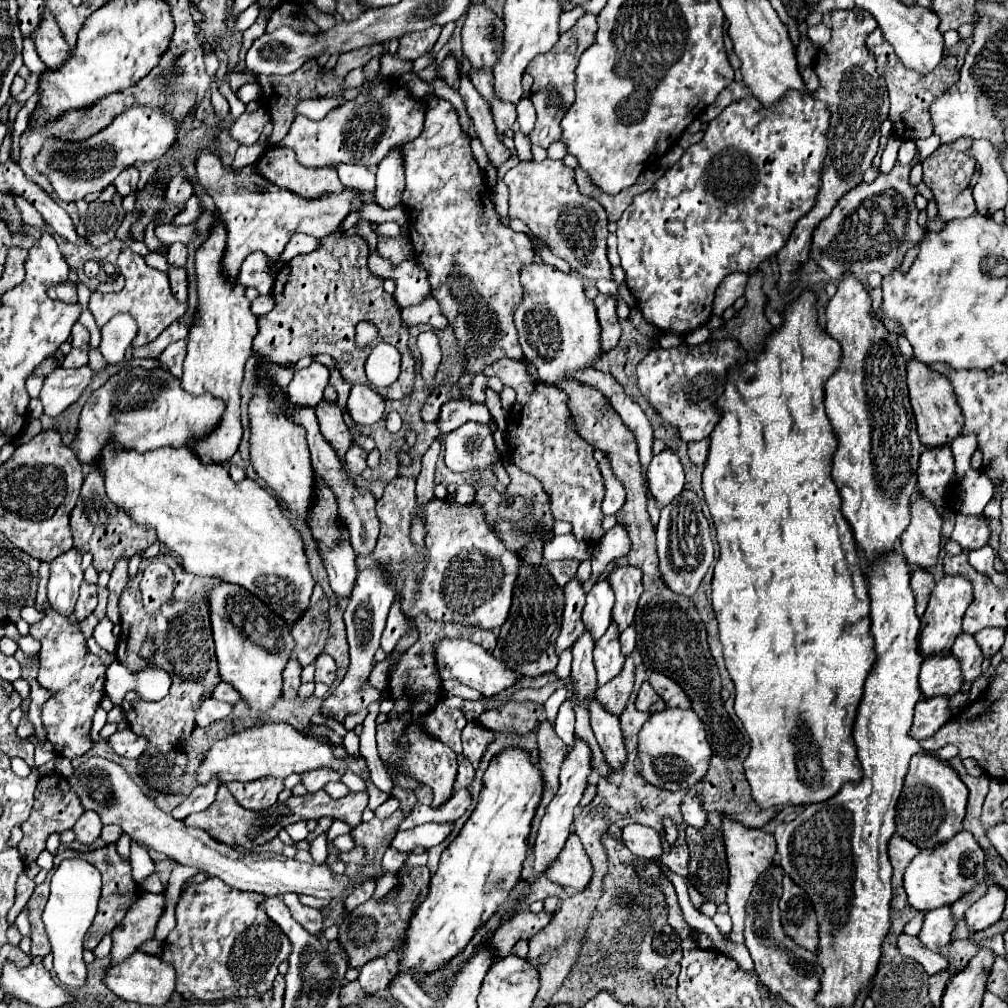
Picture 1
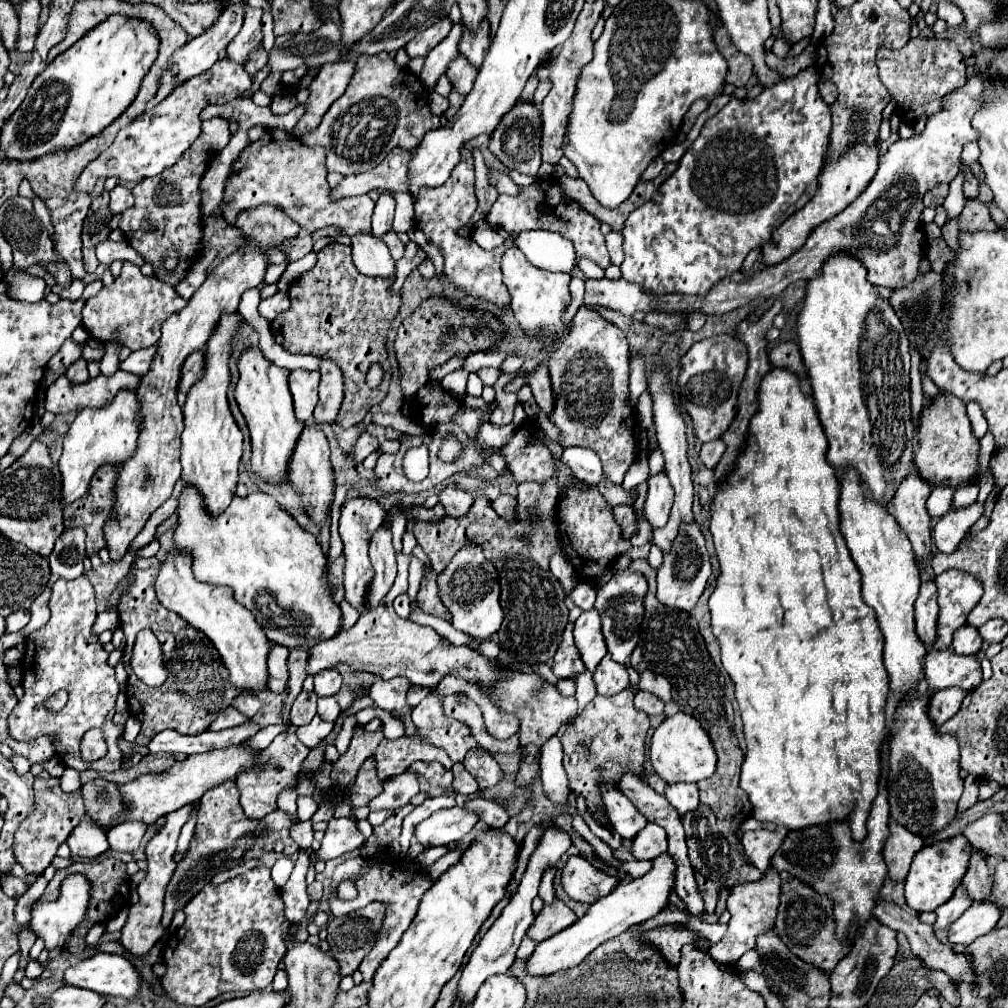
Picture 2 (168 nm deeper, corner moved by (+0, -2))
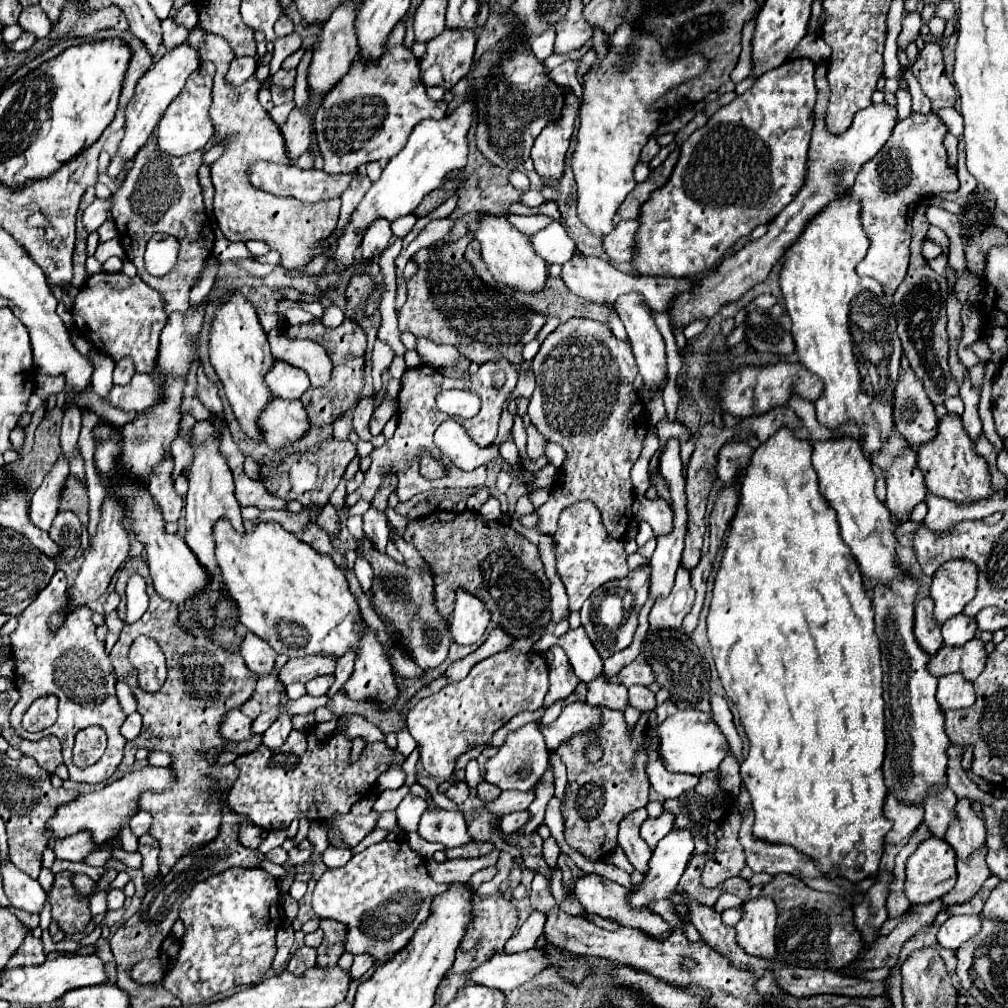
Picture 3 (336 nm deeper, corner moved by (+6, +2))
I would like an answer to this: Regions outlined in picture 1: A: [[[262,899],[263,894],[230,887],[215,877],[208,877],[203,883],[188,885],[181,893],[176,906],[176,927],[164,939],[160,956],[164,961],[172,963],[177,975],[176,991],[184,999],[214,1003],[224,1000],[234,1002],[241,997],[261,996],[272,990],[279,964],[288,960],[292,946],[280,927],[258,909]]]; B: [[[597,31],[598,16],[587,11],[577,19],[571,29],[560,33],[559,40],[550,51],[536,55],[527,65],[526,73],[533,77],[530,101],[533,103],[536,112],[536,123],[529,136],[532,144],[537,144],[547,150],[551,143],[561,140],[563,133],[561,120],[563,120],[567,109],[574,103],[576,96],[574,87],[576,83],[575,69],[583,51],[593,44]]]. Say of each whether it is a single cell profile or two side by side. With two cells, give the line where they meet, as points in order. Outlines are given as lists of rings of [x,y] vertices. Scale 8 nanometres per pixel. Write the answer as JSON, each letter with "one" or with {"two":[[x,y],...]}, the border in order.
{"A":"one","B":"one"}

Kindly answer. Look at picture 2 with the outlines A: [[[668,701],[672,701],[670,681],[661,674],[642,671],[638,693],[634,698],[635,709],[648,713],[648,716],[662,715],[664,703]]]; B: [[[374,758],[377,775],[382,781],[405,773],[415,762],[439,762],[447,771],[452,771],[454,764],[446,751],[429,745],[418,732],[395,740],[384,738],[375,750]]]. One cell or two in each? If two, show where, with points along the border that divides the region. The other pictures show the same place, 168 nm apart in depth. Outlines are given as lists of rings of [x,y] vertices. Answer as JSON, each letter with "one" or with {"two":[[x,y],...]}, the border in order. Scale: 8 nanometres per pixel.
{"A":{"two":[[638,690],[646,690],[658,696],[664,702]]},"B":"one"}

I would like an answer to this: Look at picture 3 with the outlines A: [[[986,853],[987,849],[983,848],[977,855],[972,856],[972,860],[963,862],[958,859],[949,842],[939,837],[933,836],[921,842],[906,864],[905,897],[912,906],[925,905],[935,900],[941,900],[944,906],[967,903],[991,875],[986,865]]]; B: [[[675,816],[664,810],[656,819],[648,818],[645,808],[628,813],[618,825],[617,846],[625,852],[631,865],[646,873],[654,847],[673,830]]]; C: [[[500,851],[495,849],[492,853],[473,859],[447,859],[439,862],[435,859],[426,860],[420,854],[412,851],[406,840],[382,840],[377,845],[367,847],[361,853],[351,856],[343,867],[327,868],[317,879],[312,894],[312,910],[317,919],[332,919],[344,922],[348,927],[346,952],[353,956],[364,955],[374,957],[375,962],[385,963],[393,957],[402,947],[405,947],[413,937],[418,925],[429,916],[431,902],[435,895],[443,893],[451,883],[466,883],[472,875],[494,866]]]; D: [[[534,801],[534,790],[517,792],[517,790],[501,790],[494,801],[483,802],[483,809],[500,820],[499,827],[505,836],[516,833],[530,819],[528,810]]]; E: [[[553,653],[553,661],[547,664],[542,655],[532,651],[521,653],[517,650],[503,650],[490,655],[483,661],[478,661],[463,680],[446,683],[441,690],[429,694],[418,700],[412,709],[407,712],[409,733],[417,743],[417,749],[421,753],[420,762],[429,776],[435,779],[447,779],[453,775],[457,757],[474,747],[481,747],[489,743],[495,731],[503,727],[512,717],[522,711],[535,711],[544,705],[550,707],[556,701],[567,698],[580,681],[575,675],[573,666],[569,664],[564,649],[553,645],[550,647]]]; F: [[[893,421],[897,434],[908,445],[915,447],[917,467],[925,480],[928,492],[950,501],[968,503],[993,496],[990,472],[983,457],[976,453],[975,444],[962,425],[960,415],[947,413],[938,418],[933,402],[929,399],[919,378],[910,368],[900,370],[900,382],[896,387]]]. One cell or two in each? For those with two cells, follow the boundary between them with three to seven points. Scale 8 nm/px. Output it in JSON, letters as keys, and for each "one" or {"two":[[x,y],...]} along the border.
{"A":{"two":[[958,859],[955,864],[955,883],[941,899]]},"B":{"two":[[648,818],[639,827],[639,834],[653,848]]},"C":{"two":[[426,860],[425,866],[428,874],[435,881],[446,885]]},"D":{"two":[[527,810],[505,813],[499,819]]},"E":{"two":[[548,664],[547,680],[549,686],[543,699],[544,704]]},"F":{"two":[[938,418],[936,433],[929,440],[921,442],[915,447]]}}

